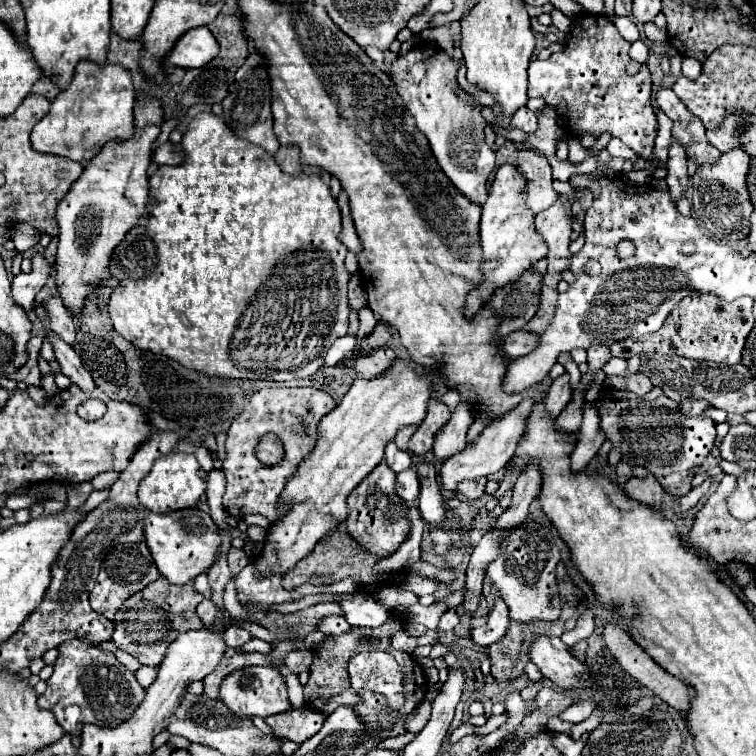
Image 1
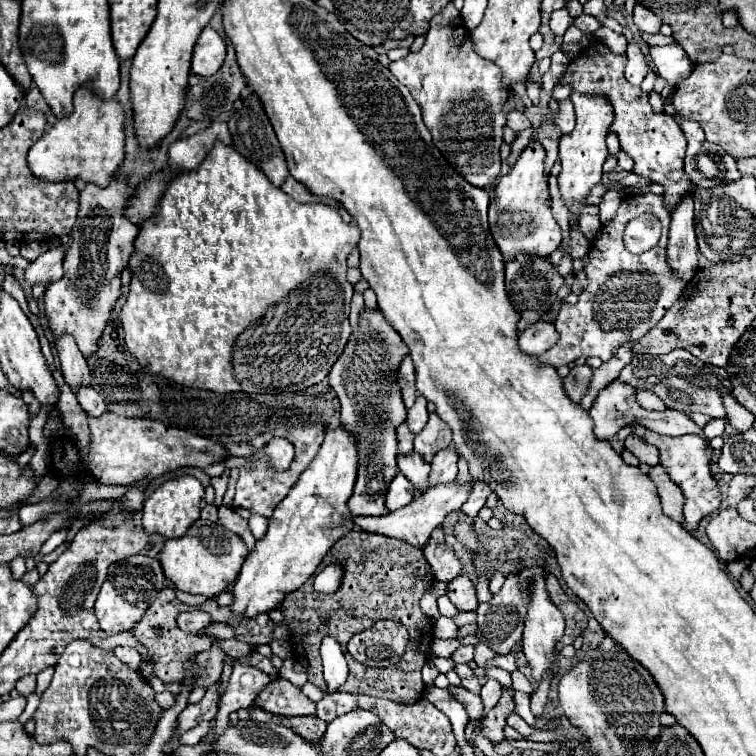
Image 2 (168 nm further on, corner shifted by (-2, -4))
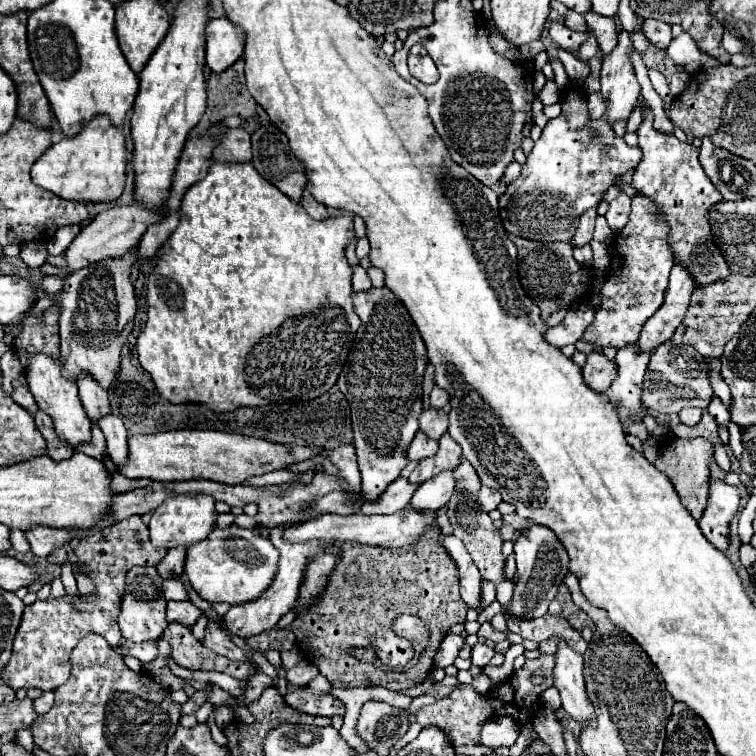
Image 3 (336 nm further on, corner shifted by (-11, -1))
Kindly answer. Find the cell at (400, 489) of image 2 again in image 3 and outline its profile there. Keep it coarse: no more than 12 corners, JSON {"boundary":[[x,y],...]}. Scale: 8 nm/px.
{"boundary":[[400,476],[364,514],[392,514],[408,506],[416,488]]}

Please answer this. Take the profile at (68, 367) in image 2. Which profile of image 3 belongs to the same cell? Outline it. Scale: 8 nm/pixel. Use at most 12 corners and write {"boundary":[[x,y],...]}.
{"boundary":[[88,374],[76,380],[82,406],[92,420],[110,410],[108,392]]}

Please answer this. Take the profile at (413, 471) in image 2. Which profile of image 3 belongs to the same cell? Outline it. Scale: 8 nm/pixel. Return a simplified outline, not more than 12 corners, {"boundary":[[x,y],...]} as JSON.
{"boundary":[[422,432],[406,450],[408,460],[422,460],[436,454],[438,442],[430,442]]}

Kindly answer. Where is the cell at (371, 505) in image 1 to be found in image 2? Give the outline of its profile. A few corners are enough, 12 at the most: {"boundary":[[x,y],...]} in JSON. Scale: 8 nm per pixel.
{"boundary":[[361,309],[329,373],[359,439],[353,517],[387,513],[407,409],[409,353],[379,309]]}

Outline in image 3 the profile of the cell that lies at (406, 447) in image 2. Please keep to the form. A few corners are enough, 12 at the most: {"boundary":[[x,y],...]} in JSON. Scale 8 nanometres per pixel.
{"boundary":[[424,410],[420,432],[438,440],[448,428],[448,414]]}

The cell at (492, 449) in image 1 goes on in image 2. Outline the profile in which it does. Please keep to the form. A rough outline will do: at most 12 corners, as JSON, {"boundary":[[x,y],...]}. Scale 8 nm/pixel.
{"boundary":[[437,485],[407,507],[355,517],[367,533],[427,543],[471,485]]}

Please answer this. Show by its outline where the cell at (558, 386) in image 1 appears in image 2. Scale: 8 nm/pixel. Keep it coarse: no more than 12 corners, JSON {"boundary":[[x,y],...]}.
{"boundary":[[575,365],[563,379],[575,403],[587,393],[593,369]]}

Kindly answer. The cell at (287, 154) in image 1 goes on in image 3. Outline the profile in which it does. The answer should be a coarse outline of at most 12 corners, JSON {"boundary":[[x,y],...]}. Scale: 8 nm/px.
{"boundary":[[306,188],[300,204],[314,220],[328,216],[326,206],[314,200]]}

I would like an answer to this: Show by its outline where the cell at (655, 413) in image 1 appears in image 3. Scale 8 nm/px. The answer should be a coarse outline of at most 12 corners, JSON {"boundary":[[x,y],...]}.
{"boundary":[[710,476],[708,506],[698,526],[726,550],[728,524],[738,510],[736,486]]}

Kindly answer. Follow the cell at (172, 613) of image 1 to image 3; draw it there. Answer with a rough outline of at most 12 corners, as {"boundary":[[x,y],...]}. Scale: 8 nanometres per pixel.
{"boundary":[[172,622],[164,640],[188,670],[218,671],[236,680],[258,674],[252,662],[232,662],[198,642],[188,626]]}

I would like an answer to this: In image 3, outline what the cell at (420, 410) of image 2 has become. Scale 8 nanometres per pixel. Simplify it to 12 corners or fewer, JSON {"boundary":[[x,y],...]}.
{"boundary":[[434,386],[430,408],[440,410],[448,402],[448,394]]}

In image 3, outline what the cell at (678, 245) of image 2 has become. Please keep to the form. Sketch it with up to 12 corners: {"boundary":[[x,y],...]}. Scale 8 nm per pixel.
{"boundary":[[684,264],[670,272],[664,308],[644,324],[638,350],[670,340],[696,282]]}

